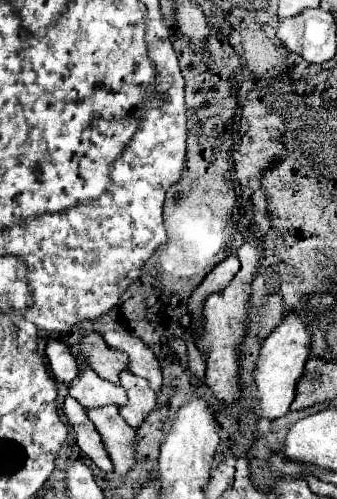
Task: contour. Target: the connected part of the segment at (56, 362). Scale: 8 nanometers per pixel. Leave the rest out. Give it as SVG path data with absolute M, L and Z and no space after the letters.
M49 341L45 353L49 357L51 371L53 371L53 375L55 375L57 381L71 383L77 377L77 371L79 371L77 357L69 351L69 347L65 343L61 343L61 341Z

